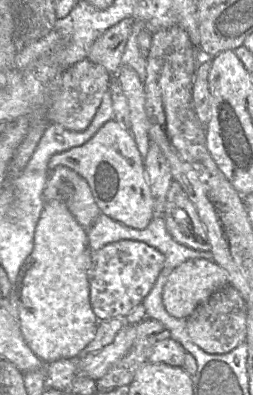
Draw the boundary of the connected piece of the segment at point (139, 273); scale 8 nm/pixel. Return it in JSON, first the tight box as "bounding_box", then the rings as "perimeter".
{"bounding_box":[88,240,164,320],"perimeter":[[[120,240],[92,252],[88,280],[90,302],[98,320],[125,318],[150,292],[164,262],[159,250],[137,240]]]}

